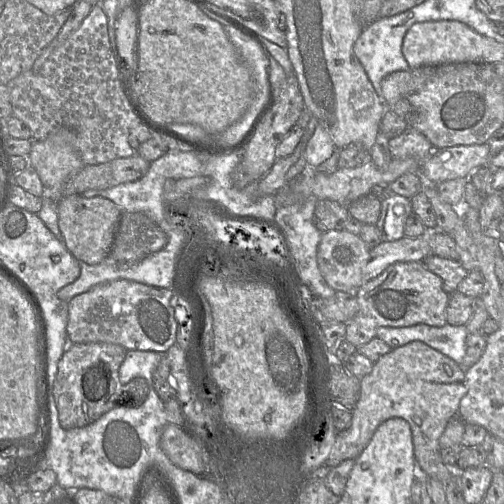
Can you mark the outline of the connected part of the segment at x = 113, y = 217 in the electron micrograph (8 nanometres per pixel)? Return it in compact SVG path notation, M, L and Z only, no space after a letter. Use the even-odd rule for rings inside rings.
M73 194L58 201L57 214L65 247L78 261L95 265L109 255L121 217L121 211L114 202L101 196L85 198Z

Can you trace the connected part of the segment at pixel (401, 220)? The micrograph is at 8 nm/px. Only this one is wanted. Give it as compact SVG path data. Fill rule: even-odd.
M390 195L382 199L381 215L376 224L383 242L399 240L404 236L404 226L413 213L410 199L400 195Z

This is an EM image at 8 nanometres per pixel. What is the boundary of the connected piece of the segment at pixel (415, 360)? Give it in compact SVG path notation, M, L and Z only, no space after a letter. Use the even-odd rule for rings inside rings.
M420 341L392 349L374 363L370 374L360 379L361 394L352 411L351 426L337 434L324 467L334 468L344 460L355 460L368 446L383 422L391 418L401 418L411 427L414 456L422 472L443 485L457 482L460 471L449 469L442 462L439 440L448 422L458 415L460 401L467 393L466 370Z

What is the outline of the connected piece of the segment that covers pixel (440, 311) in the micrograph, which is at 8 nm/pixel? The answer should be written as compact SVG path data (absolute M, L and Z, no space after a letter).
M423 262L392 264L379 276L362 285L355 295L359 308L355 316L346 323L345 339L356 347L369 343L376 337L376 331L380 327L409 327L417 324L443 327L447 324L446 309L449 295L443 290L441 278L427 269Z

